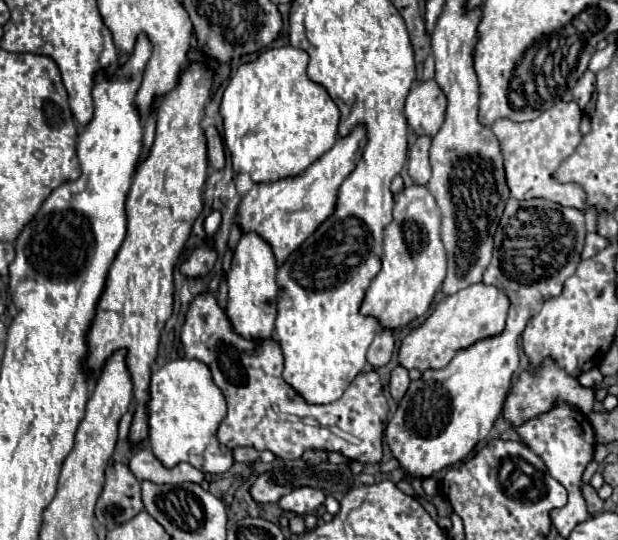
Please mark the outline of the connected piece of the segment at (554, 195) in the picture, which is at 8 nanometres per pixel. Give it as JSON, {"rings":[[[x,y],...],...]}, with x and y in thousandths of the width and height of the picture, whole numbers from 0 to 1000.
{"rings":[[[905,187],[901,194],[895,194],[888,206],[879,206],[862,224],[837,228],[827,220],[804,220],[794,231],[794,243],[801,246],[811,272],[820,343],[830,369],[875,365],[905,376],[911,383],[930,383],[930,387],[947,383],[947,357],[940,354],[940,346],[934,346],[930,339],[908,343],[892,331],[892,320],[905,309],[905,302],[914,291],[921,291],[930,280],[930,272],[940,261],[937,224],[940,224],[940,202],[934,198],[934,191]]]}

